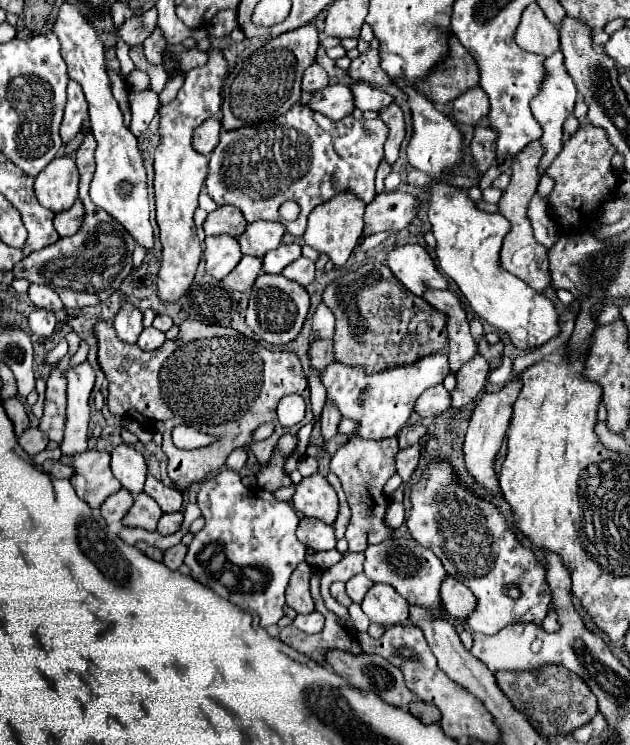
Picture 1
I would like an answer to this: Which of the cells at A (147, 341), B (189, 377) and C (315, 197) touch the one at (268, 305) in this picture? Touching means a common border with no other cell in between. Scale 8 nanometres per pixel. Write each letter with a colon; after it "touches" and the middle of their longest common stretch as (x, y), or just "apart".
A: apart
B: touches (270, 345)
C: apart

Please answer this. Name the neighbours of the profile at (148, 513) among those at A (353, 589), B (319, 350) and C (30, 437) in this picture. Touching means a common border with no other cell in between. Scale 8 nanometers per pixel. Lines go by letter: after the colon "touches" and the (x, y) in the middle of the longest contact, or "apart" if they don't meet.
A: apart
B: apart
C: apart

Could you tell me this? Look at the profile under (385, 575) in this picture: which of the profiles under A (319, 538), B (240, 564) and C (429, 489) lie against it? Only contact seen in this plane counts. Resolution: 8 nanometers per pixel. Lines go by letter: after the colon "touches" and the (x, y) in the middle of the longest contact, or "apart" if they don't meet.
A: apart
B: apart
C: touches (431, 552)

